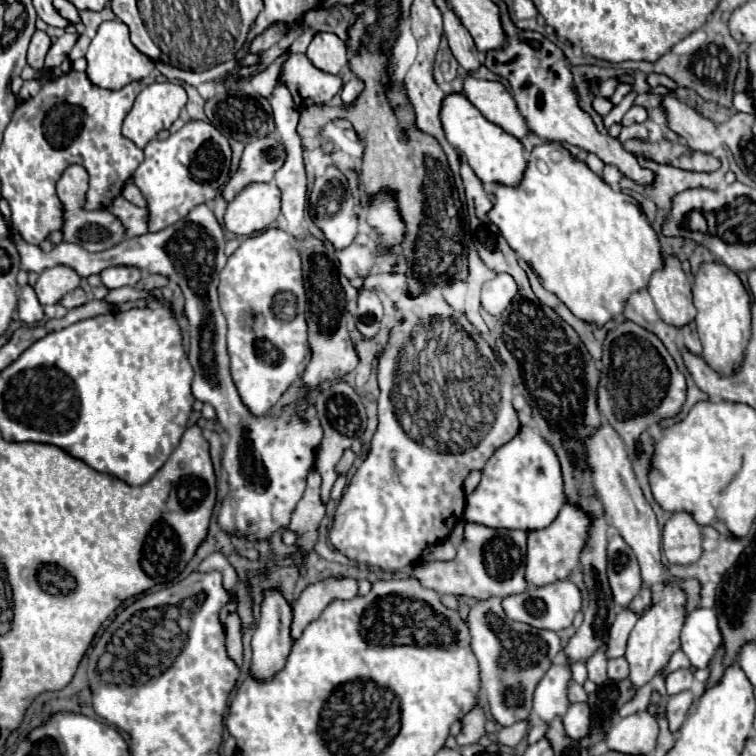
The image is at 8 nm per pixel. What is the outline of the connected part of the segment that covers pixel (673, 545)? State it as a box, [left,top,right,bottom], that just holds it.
[663,512,703,566]

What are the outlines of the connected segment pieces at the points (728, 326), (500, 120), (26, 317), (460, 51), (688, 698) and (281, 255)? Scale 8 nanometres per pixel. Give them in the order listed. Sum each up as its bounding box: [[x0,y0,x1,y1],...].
[[693,262,751,374],[463,76,527,140],[17,286,43,324],[443,10,481,72],[667,692,695,734],[219,228,311,416]]

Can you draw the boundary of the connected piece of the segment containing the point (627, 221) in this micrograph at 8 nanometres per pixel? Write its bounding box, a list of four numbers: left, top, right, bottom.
[489,142,663,328]

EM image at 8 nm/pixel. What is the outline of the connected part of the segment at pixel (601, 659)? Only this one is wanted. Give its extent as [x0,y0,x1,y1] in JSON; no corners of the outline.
[585,644,607,686]

